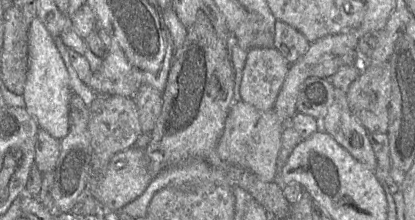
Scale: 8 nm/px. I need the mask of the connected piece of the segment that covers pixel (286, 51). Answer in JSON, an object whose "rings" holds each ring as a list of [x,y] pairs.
{"rings":[[[276,20],[273,35],[274,47],[291,65],[305,55],[311,44],[299,30],[280,20]]]}

